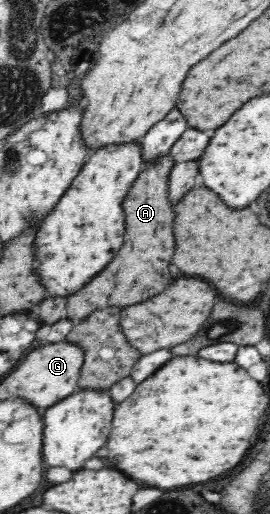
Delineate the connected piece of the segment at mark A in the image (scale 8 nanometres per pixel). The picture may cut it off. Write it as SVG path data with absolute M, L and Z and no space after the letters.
M169 152L154 158L152 162L148 162L148 166L141 169L132 189L124 196L124 244L111 262L108 262L88 284L84 284L78 292L68 297L68 317L75 323L92 314L94 310L106 306L125 308L144 302L172 284L174 278L168 268L174 254L174 210L169 197L169 174L175 164Z

